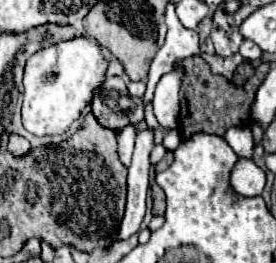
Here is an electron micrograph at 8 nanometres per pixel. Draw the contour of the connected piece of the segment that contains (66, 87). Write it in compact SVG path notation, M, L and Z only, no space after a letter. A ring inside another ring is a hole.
M86 37L62 41L34 53L24 69L24 101L28 105L22 107L24 127L34 135L64 133L80 117L80 111L90 105L92 91L104 83L106 65L104 49Z

